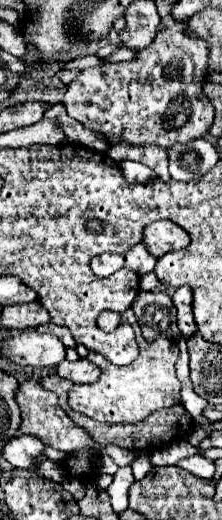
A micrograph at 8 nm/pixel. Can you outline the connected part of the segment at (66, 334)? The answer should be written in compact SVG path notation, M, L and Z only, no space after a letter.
M51 322L51 324L43 324L43 326L39 326L37 330L39 330L39 332L51 332L51 334L55 334L67 348L75 348L75 346L77 346L75 340L73 340L73 336L71 336L71 332L69 332L67 328L55 326L53 322Z

